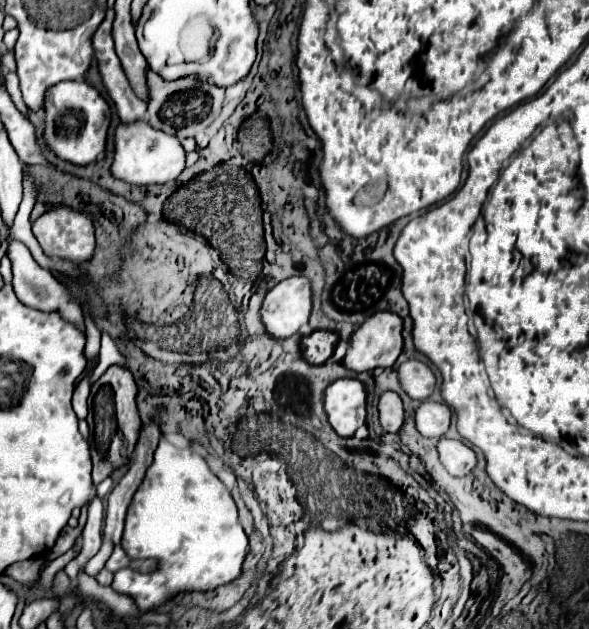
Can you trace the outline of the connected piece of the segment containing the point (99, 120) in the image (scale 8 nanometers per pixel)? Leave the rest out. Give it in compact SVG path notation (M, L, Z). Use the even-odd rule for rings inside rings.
M59 82L47 90L45 110L45 142L53 152L73 164L85 166L97 160L107 146L107 130L111 124L111 106L107 100L87 82Z

